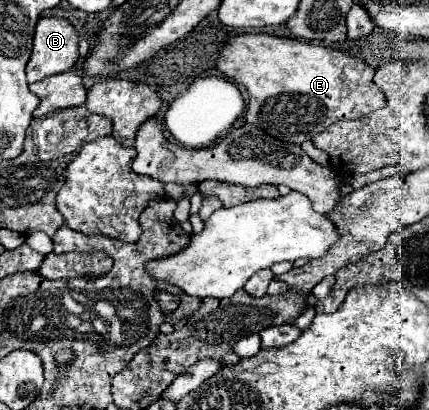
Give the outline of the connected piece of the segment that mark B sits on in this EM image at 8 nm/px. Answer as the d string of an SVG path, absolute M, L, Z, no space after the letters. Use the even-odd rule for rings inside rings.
M39 18L33 52L27 62L27 80L37 82L51 74L71 70L79 58L79 34L65 18Z

